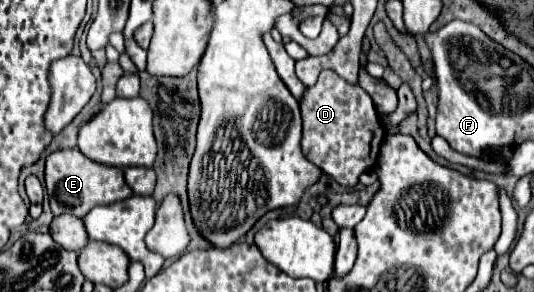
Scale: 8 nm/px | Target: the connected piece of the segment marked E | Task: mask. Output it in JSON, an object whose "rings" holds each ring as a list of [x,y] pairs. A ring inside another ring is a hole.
{"rings":[[[79,148],[71,150],[57,150],[47,156],[45,166],[45,188],[49,194],[49,204],[55,216],[63,212],[71,212],[79,218],[83,218],[93,206],[97,204],[113,204],[119,200],[125,200],[127,196],[133,196],[131,188],[127,186],[123,178],[123,170],[115,166],[105,166],[89,160],[79,152]]]}

